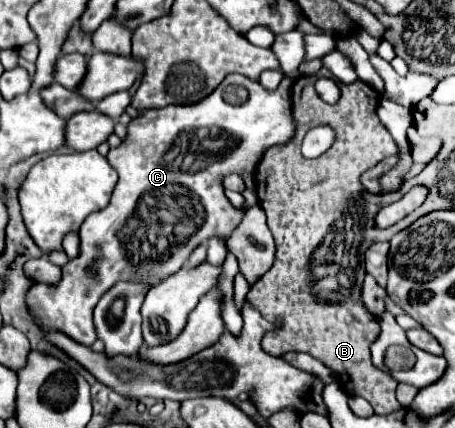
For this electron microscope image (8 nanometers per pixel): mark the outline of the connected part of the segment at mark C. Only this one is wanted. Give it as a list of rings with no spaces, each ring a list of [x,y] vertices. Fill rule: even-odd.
[[[231,74],[231,76],[227,76],[227,78],[215,88],[215,92],[211,92],[209,96],[205,96],[203,100],[199,100],[199,102],[195,102],[195,104],[179,104],[179,106],[173,106],[173,104],[171,104],[171,106],[165,106],[165,108],[139,110],[139,116],[133,118],[133,120],[129,122],[129,126],[127,126],[127,136],[125,136],[125,140],[123,140],[117,148],[111,148],[109,154],[107,154],[107,160],[111,162],[111,166],[113,166],[113,168],[117,170],[117,174],[119,174],[119,182],[117,182],[117,186],[115,186],[115,190],[113,190],[113,196],[111,196],[109,206],[103,208],[103,210],[91,212],[91,214],[85,218],[85,222],[83,222],[83,226],[81,226],[79,256],[77,256],[77,258],[71,258],[65,266],[61,266],[61,280],[59,280],[57,284],[33,284],[33,286],[27,290],[25,304],[27,304],[27,310],[29,310],[31,318],[35,320],[35,324],[37,324],[41,330],[47,328],[45,332],[63,332],[63,334],[67,334],[71,340],[75,340],[75,342],[79,342],[79,344],[83,344],[83,346],[91,346],[91,344],[97,340],[97,336],[95,336],[95,332],[93,332],[93,320],[91,320],[93,308],[97,306],[99,298],[101,298],[109,288],[113,288],[119,280],[135,280],[135,282],[141,282],[141,284],[147,284],[147,286],[155,286],[155,284],[159,284],[161,280],[165,280],[167,276],[179,272],[179,268],[183,268],[183,264],[187,262],[189,254],[191,254],[197,246],[205,244],[209,238],[219,236],[219,238],[223,240],[223,244],[227,244],[229,236],[237,230],[237,224],[243,220],[246,211],[258,203],[251,182],[255,182],[255,180],[253,180],[253,172],[255,172],[257,162],[261,160],[263,152],[267,150],[267,146],[283,144],[283,142],[287,142],[287,140],[293,136],[295,120],[293,120],[293,112],[291,112],[291,82],[293,82],[293,78],[283,76],[279,88],[273,90],[273,92],[269,92],[269,90],[265,90],[259,82],[253,82],[253,80],[249,80],[249,78],[245,78],[245,76],[239,76],[239,74]],[[235,88],[243,88],[243,90],[245,90],[243,100],[235,100],[235,94],[237,94]],[[231,172],[239,172],[239,174],[245,178],[245,182],[249,184],[247,188],[251,188],[251,190],[246,189],[242,194],[245,199],[242,210],[237,210],[232,206],[231,202],[225,196],[223,186],[219,186],[219,178],[225,176],[225,174],[231,174]]]

